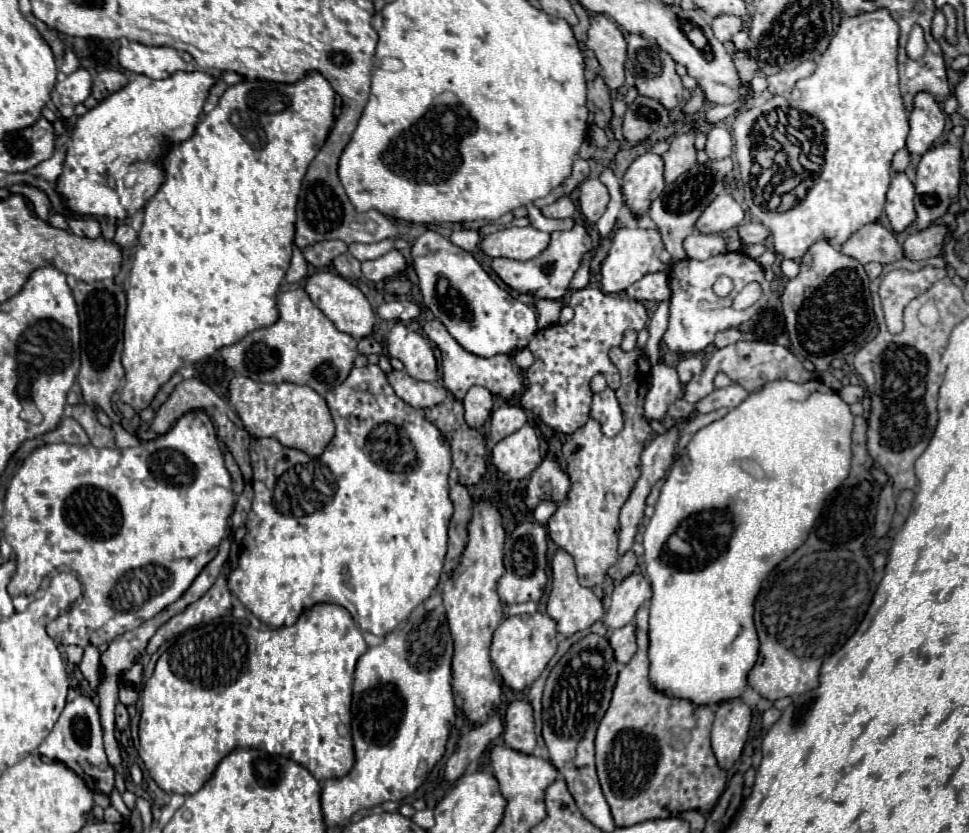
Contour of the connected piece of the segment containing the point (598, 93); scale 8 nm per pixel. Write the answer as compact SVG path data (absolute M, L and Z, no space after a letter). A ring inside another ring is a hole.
M598 75L596 79L592 81L586 81L586 87L588 87L588 111L594 113L594 123L602 129L608 127L608 121L612 117L612 111L610 111L610 91L606 87L606 83L602 81L602 77Z

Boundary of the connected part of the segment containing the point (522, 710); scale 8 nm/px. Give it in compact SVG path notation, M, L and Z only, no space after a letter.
M526 699L512 701L504 713L504 743L522 753L534 753L534 711Z

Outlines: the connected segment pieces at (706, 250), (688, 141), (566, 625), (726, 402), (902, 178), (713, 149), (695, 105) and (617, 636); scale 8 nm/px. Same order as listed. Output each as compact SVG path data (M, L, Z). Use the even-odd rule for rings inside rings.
M692 233L684 239L684 251L690 259L708 259L710 255L718 255L726 251L726 241L720 235L704 235Z
M682 133L676 135L670 143L670 149L662 155L664 161L664 179L666 183L672 183L678 179L678 175L686 173L696 163L696 149L694 149L694 133Z
M564 549L556 551L554 557L552 557L552 591L550 591L546 609L548 609L548 615L556 621L558 633L562 633L564 637L570 637L570 635L574 635L582 629L588 629L594 621L604 617L604 607L602 607L600 597L592 589L582 587L578 583L578 575L576 575L576 569L574 569L574 559Z
M734 383L734 385L726 387L726 389L714 389L706 399L702 399L698 403L690 403L690 411L692 413L694 411L696 413L710 413L710 411L716 411L720 407L732 409L732 407L738 407L748 395L750 393L744 387Z
M894 173L886 199L886 215L894 231L904 231L914 221L914 185L906 173Z
M718 125L712 127L710 133L708 133L704 151L710 159L732 155L732 135L730 135L730 131L724 129L724 127L718 127Z
M696 89L696 91L690 95L690 99L686 101L686 107L682 109L682 113L690 113L690 115L694 115L694 113L702 107L702 101L704 101L704 95L702 95L700 89Z
M634 623L624 625L622 629L616 629L610 637L610 645L614 649L616 661L620 665L626 665L634 653L636 653L636 635L634 635Z

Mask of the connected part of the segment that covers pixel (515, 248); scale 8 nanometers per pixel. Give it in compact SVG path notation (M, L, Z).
M506 227L496 233L486 235L480 241L482 251L488 257L510 257L526 261L542 253L550 243L550 233L538 231L534 227Z

